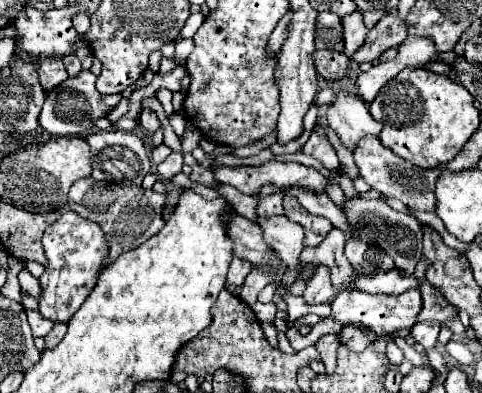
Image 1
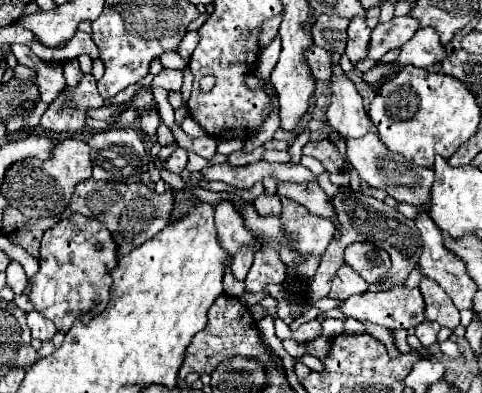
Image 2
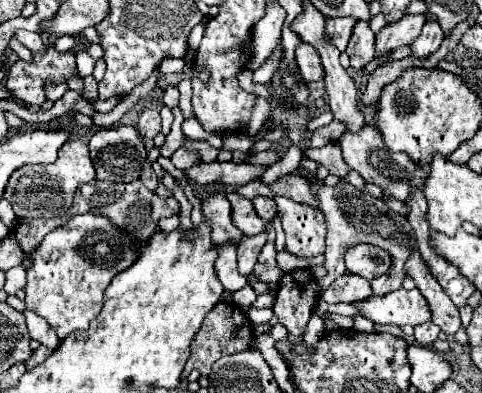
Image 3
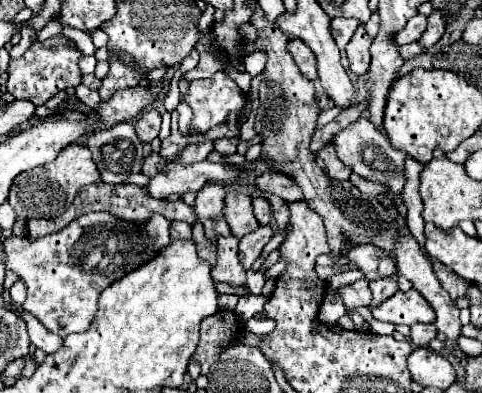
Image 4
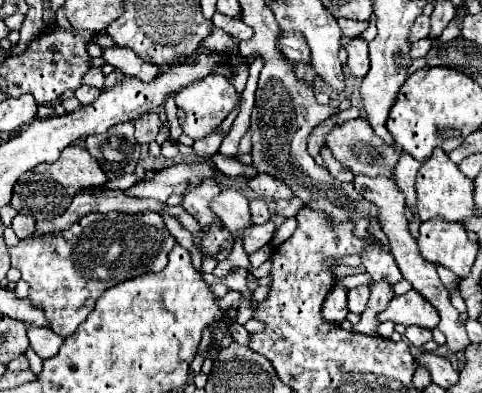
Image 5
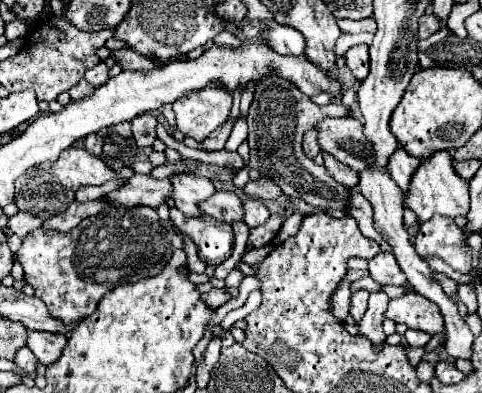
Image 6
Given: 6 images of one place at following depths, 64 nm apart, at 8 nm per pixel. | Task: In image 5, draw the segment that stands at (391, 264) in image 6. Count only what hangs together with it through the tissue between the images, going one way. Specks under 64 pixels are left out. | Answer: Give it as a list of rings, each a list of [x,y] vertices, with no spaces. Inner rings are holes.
[[[376,244],[376,248],[368,248],[368,252],[364,252],[364,256],[362,256],[362,266],[366,268],[366,272],[368,272],[376,282],[386,280],[386,282],[390,282],[390,284],[396,284],[396,282],[402,280],[402,274],[400,274],[400,270],[398,270],[396,262],[394,262],[394,256],[392,256],[388,250],[380,248],[378,244]]]

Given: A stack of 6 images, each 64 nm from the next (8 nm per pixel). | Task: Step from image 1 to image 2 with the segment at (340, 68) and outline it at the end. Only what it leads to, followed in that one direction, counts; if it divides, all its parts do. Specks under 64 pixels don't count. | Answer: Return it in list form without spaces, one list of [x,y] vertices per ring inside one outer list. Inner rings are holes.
[[[310,46],[306,52],[304,52],[304,60],[308,62],[310,66],[310,72],[312,72],[312,78],[318,82],[318,80],[328,80],[328,76],[332,76],[332,68],[328,68],[328,50],[324,48],[318,48],[318,46]]]

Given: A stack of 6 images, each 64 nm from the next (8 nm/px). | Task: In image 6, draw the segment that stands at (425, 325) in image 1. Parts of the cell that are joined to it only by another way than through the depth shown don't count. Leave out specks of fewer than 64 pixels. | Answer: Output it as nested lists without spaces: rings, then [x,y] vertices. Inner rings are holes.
[[[408,330],[408,332],[404,334],[404,338],[406,338],[406,344],[408,344],[410,348],[422,348],[422,346],[430,340],[430,336],[424,334],[424,332],[420,332],[420,330]]]

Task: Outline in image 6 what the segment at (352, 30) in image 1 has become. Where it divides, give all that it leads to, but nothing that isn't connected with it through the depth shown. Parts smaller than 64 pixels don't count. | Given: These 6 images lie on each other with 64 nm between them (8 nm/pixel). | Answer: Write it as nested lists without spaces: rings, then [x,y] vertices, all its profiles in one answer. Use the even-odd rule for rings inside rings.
[[[364,44],[352,46],[344,58],[346,58],[346,66],[352,70],[352,74],[358,80],[364,80],[368,76],[368,46]]]

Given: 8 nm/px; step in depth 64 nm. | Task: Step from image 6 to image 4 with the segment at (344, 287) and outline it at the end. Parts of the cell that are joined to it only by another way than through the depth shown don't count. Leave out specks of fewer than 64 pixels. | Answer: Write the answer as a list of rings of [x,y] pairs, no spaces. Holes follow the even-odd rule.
[[[336,294],[336,298],[334,298],[332,302],[324,302],[324,304],[322,304],[318,320],[324,322],[324,324],[336,324],[338,318],[342,318],[346,312],[348,312],[348,310],[346,310],[344,302],[342,302],[340,296]]]

